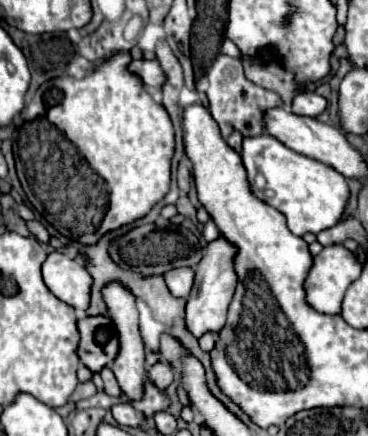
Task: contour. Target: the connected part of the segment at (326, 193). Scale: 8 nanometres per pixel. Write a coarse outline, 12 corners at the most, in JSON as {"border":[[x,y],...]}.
{"border":[[269,134],[245,136],[254,195],[295,236],[343,218],[345,176]]}

